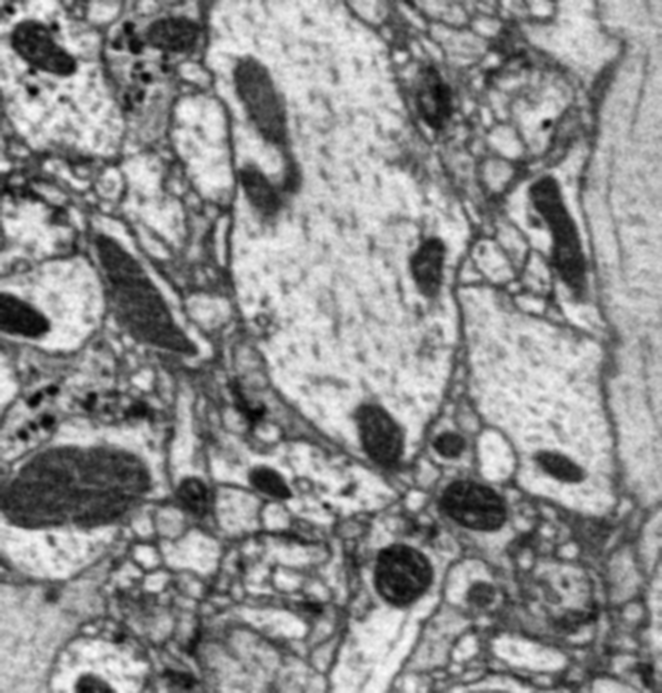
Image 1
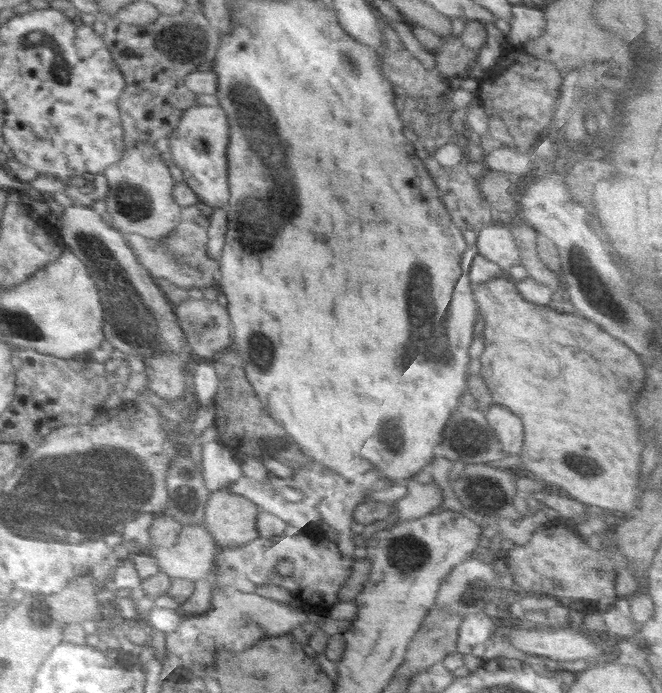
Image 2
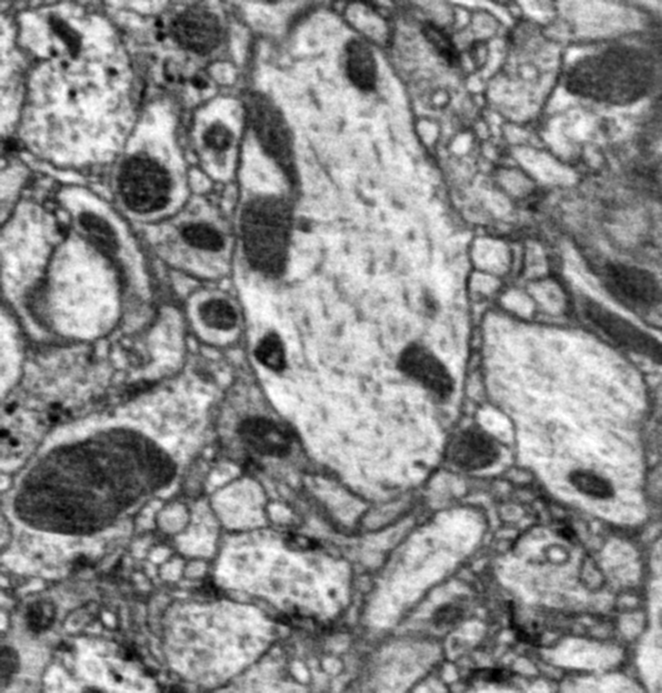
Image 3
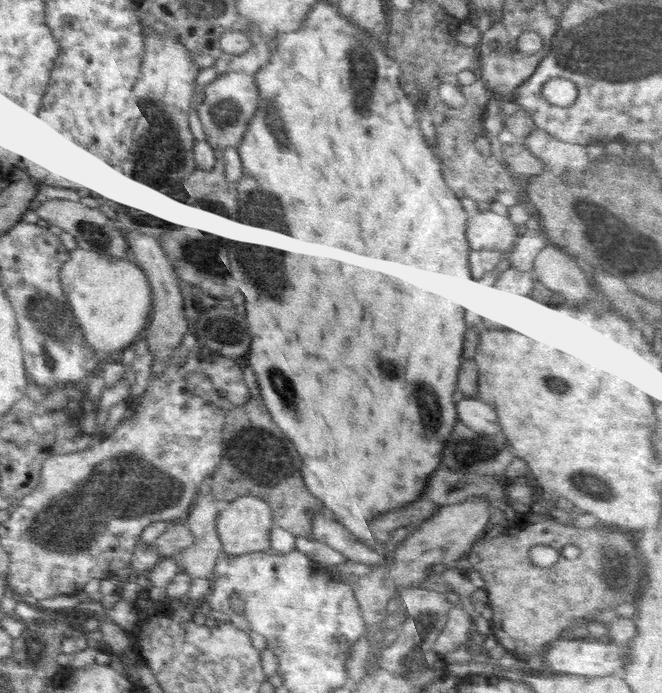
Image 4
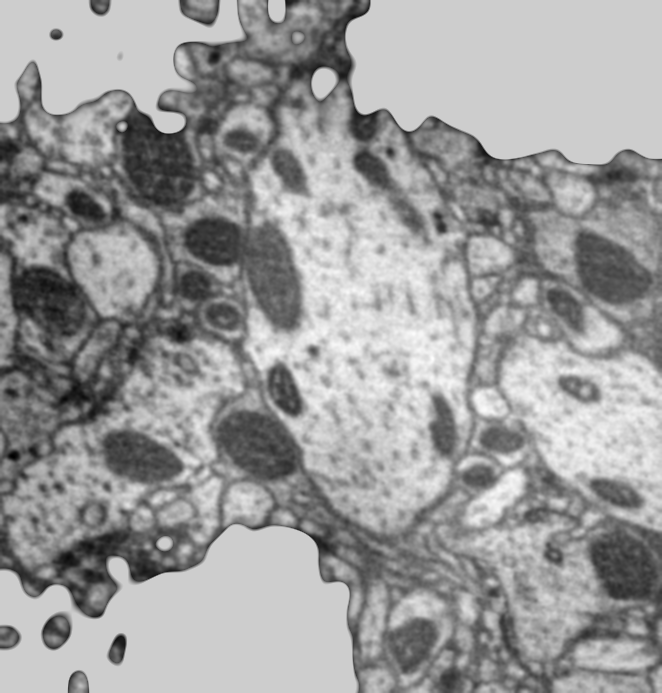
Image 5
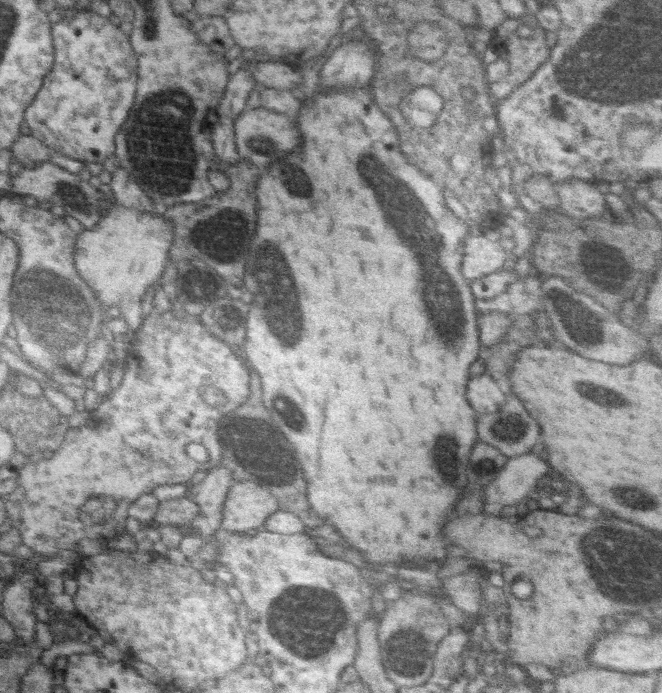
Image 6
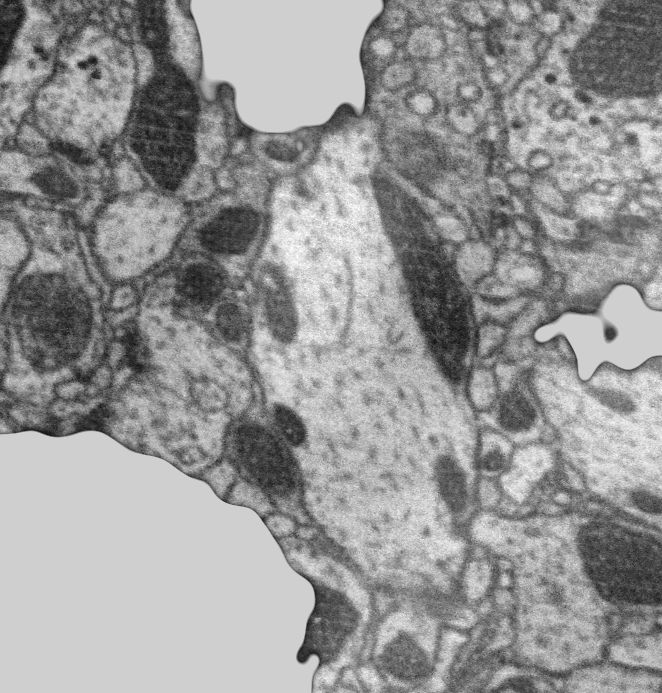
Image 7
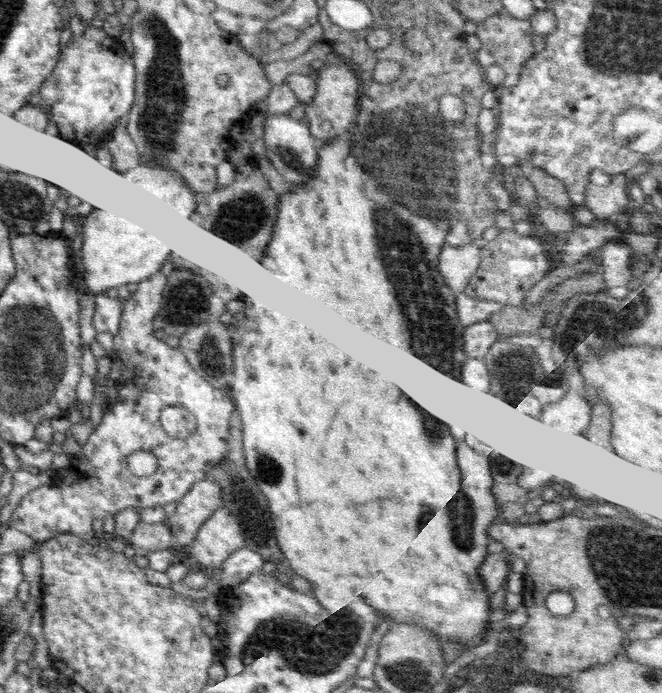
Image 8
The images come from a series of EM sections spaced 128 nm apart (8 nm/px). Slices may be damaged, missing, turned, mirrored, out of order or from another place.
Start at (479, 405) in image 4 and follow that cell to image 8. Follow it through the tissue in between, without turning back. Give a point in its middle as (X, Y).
(475, 375)

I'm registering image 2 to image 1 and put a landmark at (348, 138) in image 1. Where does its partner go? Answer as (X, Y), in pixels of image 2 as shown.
(340, 149)

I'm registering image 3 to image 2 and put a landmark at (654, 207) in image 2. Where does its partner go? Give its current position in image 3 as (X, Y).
(646, 218)

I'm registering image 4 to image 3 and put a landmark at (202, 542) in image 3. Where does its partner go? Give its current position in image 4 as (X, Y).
(203, 567)

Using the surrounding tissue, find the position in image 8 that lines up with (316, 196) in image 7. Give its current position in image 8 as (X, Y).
(308, 195)

